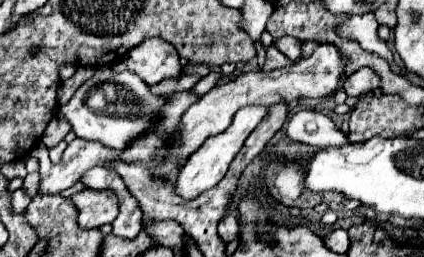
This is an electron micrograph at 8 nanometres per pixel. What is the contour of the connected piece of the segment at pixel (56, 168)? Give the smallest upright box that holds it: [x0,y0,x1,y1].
[31,138,117,194]

